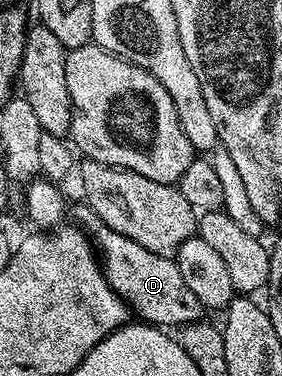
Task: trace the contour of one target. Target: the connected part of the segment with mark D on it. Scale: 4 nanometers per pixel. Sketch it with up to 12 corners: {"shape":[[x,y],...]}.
{"shape":[[88,216],[111,290],[156,327],[205,313],[174,256]]}

